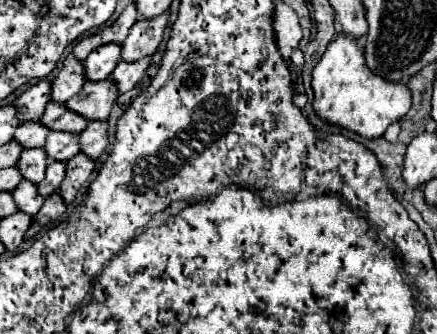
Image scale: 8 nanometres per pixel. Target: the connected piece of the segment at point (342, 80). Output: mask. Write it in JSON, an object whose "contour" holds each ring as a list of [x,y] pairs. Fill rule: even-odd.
{"contour":[[[336,34],[332,42],[328,44],[322,60],[316,64],[312,72],[312,88],[314,88],[314,110],[320,114],[320,118],[344,126],[348,130],[354,130],[366,138],[378,138],[386,132],[386,128],[394,122],[400,120],[412,104],[412,94],[410,88],[404,82],[390,82],[378,74],[374,74],[364,60],[364,48],[360,48],[358,38],[350,34]]]}

